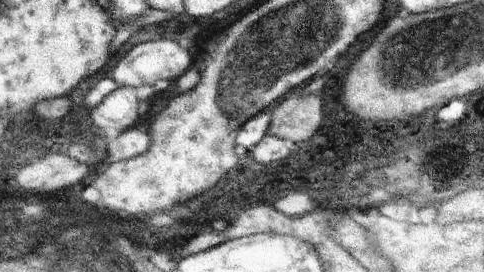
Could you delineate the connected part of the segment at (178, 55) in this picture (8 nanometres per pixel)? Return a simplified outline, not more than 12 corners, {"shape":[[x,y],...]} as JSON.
{"shape":[[177,36],[135,45],[112,75],[121,85],[176,81],[190,53]]}

